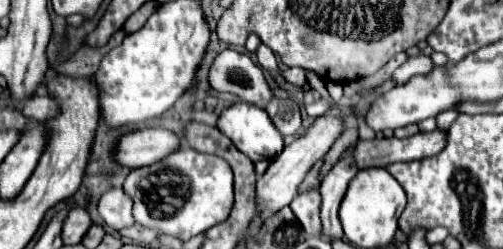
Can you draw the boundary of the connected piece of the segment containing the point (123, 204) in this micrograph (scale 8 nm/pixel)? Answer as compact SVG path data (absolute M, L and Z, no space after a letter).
M113 187L107 193L103 193L103 197L99 199L99 215L109 227L119 231L135 223L131 215L131 205L133 201L123 193L123 189Z

